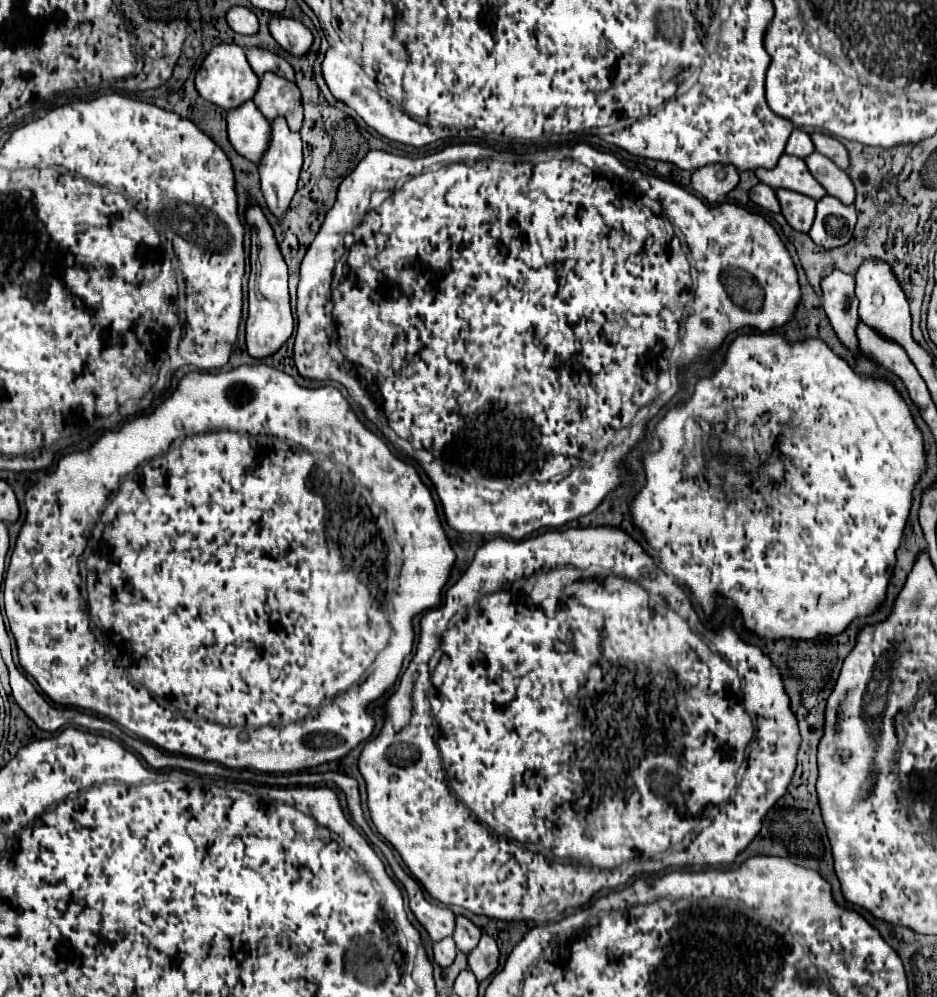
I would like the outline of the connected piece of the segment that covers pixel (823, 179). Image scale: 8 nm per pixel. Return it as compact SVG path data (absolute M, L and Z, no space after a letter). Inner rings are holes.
M815 151L809 155L809 159L805 159L805 163L813 177L827 189L829 195L837 197L843 205L851 205L855 201L855 187L849 175L841 171L831 159Z

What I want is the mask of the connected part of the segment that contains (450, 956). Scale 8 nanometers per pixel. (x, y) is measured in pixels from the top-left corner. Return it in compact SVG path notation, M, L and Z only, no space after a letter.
M447 937L445 941L439 941L439 943L433 945L433 957L435 957L435 963L439 967L449 967L453 963L455 955L457 955L457 947L455 947L451 937Z

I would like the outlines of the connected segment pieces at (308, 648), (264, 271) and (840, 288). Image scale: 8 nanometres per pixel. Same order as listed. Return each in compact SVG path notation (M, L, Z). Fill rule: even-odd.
M243 365L219 373L189 371L179 381L173 395L155 411L125 423L115 431L107 431L87 451L61 457L57 469L27 491L25 505L27 519L17 537L3 583L5 613L23 669L33 675L43 693L57 705L89 709L101 717L109 717L113 723L167 753L187 755L231 769L257 769L267 773L303 771L341 759L365 741L375 727L371 703L383 697L397 681L403 657L413 649L413 615L439 605L441 589L455 563L455 553L439 523L433 497L419 479L415 467L389 453L383 439L357 419L335 387L305 389L287 373L267 365ZM363 491L369 491L369 497L373 499L373 515ZM89 545L89 597L85 601L81 597L79 561ZM27 581L35 583L37 589L33 593L23 591ZM261 725L269 725L265 739L253 739L251 731L261 729ZM243 729L249 733L247 741L241 741L237 735L237 731Z
M251 201L247 209L251 225L251 277L249 277L249 317L247 317L247 353L253 359L273 355L293 333L293 317L287 291L287 265L273 237L263 211Z
M833 271L831 277L821 281L823 287L823 309L829 317L831 327L835 329L839 341L857 357L859 339L857 339L857 297L855 297L855 279L847 273Z

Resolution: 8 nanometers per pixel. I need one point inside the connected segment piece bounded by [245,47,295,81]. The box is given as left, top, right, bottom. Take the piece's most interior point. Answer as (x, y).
(261, 61)

